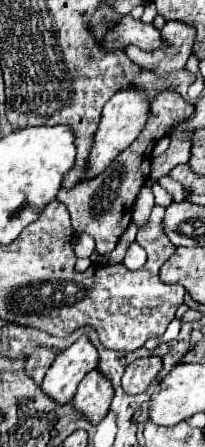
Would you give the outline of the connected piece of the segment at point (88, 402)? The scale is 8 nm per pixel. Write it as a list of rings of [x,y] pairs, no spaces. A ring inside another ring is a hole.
[[[97,368],[91,370],[79,384],[77,394],[73,398],[75,408],[85,412],[83,416],[89,418],[93,424],[97,424],[109,410],[113,400],[113,386],[105,374],[101,374]]]

